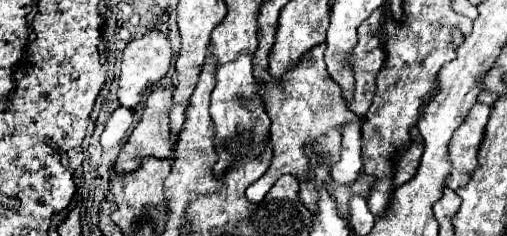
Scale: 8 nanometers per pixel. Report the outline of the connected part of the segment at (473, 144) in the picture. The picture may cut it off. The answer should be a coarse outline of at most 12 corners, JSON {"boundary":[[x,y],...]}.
{"boundary":[[476,103],[448,145],[444,181],[460,189],[476,169],[490,107]]}

